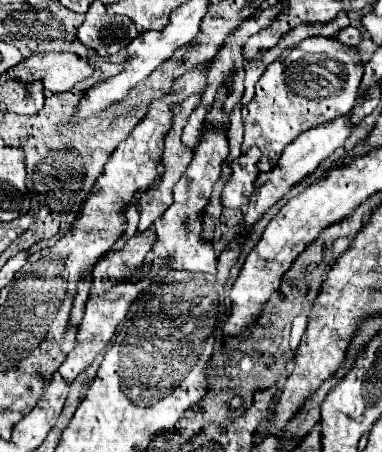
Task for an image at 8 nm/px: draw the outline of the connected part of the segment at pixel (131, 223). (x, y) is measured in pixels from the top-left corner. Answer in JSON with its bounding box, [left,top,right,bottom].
[113,206,139,248]

